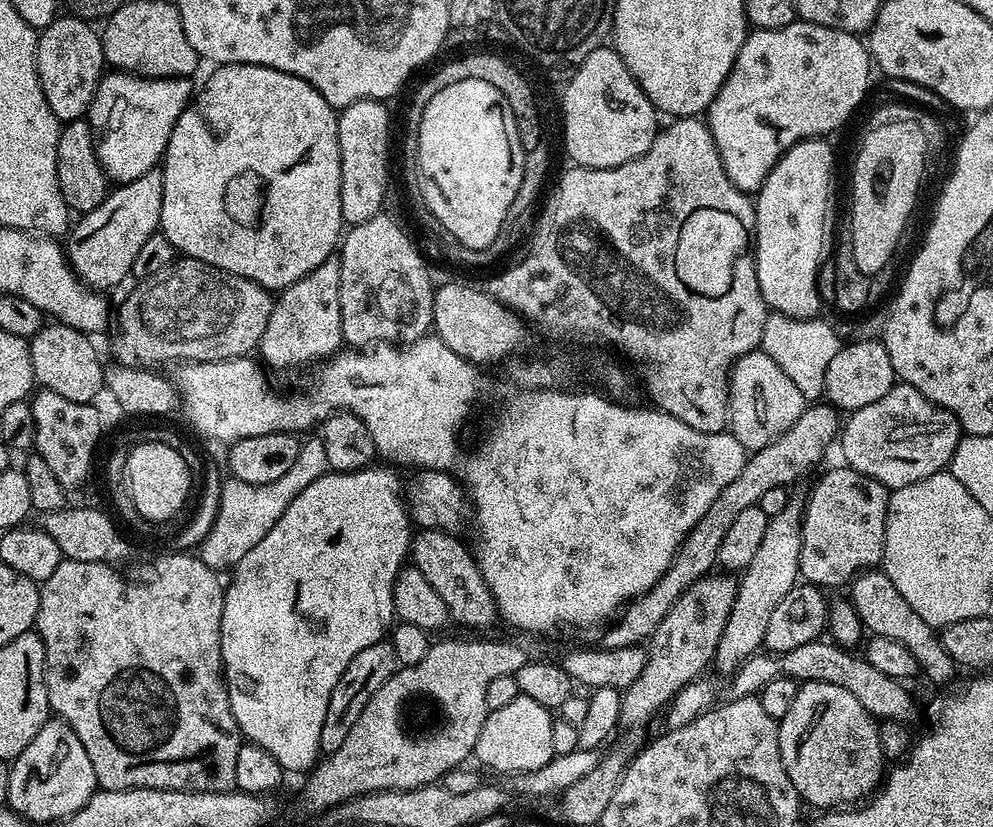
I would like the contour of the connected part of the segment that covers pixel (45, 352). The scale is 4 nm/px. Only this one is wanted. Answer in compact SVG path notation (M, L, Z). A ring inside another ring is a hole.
M48 322L38 334L34 334L28 341L30 350L30 362L35 383L43 391L62 394L62 398L70 398L70 402L82 402L91 404L97 398L99 392L105 391L104 369L100 364L100 356L96 348L91 344L85 333L77 328L71 328L68 324Z

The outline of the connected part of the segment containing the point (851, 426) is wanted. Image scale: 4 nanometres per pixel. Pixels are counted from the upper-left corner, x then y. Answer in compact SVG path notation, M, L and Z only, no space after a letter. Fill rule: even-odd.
M899 382L882 394L878 402L862 406L847 419L838 436L838 448L840 444L844 451L843 463L882 482L889 490L910 486L922 478L930 478L930 474L945 471L962 439L962 429L953 412L930 402L914 386Z

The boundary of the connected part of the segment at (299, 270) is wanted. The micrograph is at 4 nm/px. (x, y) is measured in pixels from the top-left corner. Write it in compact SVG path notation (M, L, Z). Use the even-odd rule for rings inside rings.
M226 64L215 69L216 73L204 84L204 89L195 93L194 99L182 110L170 142L164 151L162 161L162 214L159 231L176 247L181 257L190 260L201 260L210 266L220 268L223 272L238 274L258 282L258 286L269 290L283 290L294 282L306 278L310 270L318 270L326 258L337 251L342 240L342 229L345 227L342 218L342 162L338 146L336 129L337 109L328 105L326 98L310 82L282 70L267 68L261 64Z

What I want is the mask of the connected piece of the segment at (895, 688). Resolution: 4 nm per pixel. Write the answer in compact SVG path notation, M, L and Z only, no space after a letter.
M828 638L811 640L806 646L797 646L794 650L786 650L779 654L769 654L761 650L751 656L736 672L731 673L733 697L756 696L761 688L774 682L779 676L788 676L797 682L830 682L834 686L842 686L849 694L854 694L858 702L877 721L893 720L899 724L911 725L916 716L916 704L907 692L905 685L898 680L892 680L882 670L870 666L870 662L863 655L847 648Z

